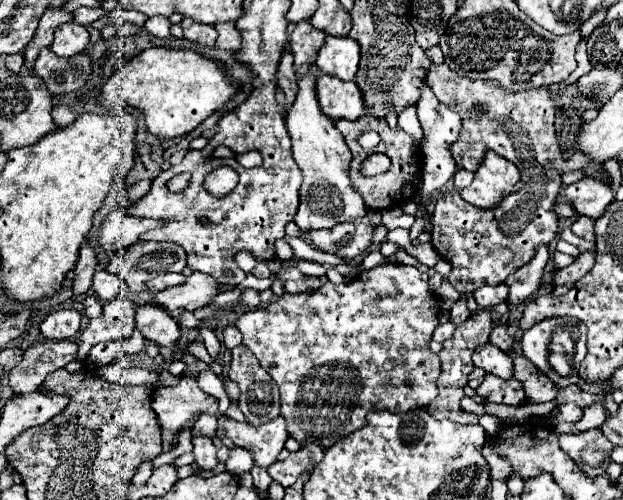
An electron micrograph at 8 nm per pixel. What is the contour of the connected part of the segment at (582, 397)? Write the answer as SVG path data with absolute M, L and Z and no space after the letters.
M570 386L570 388L562 388L562 390L558 390L558 396L556 396L556 404L564 404L564 402L574 402L574 404L578 404L578 406L590 406L590 404L594 404L594 402L598 402L598 400L604 400L606 396L596 396L596 394L590 394L590 392L586 392L586 390L582 390L580 386Z

